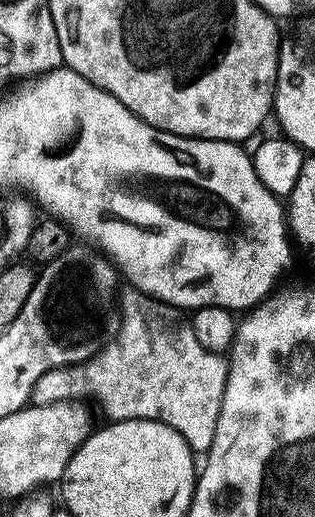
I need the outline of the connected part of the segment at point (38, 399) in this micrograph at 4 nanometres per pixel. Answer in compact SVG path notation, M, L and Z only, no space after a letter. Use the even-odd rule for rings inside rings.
M129 292L120 298L121 305L141 306L138 310L138 322L130 322L130 318L122 318L126 326L117 323L116 333L103 345L92 358L81 363L82 372L70 375L66 368L49 370L36 384L30 393L33 405L50 405L56 401L79 400L78 398L95 398L102 405L107 419L116 422L128 420L152 420L168 424L190 445L195 452L209 451L212 440L216 436L216 420L222 411L224 388L226 387L226 371L228 362L225 357L208 353L200 346L194 335L193 325L181 322L178 318L169 318L162 314L163 307L152 305L151 299Z

